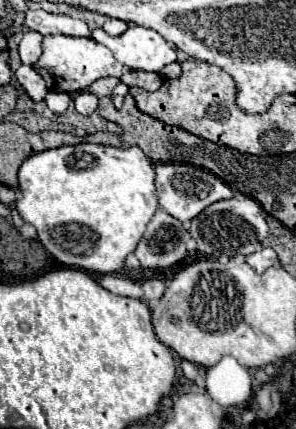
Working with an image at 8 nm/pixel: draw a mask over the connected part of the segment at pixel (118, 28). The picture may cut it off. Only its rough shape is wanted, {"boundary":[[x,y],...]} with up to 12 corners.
{"boundary":[[107,19],[103,31],[121,35],[129,25],[121,19]]}

